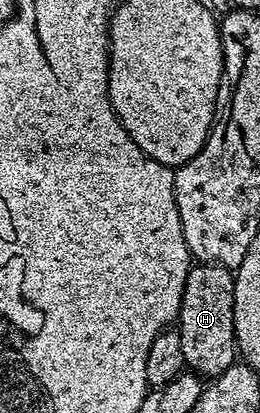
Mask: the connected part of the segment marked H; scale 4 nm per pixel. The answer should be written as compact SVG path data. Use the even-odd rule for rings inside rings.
M196 262L185 281L177 330L181 337L183 362L200 377L219 376L237 363L235 346L235 277L232 268Z

